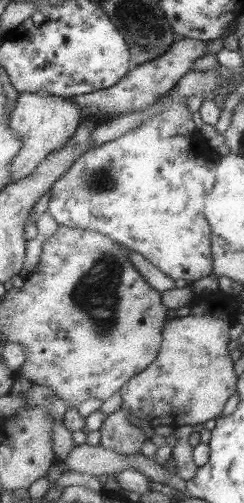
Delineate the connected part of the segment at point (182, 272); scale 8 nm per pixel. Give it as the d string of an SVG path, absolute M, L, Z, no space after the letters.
M169 93L162 96L159 100L163 103L163 110L161 110L161 112L157 112L157 114L145 118L145 120L139 122L135 128L127 130L127 132L117 136L114 140L91 147L83 152L83 154L73 162L71 169L65 172L57 181L53 182L51 189L49 189L51 195L49 196L46 213L53 217L57 225L97 231L99 234L103 234L111 238L114 242L123 245L123 247L140 253L148 263L151 263L170 279L174 281L180 279L192 283L200 278L212 276L213 259L211 259L210 254L210 237L212 236L212 232L210 226L206 224L207 219L200 215L202 211L200 202L204 199L205 195L211 192L211 188L215 183L215 170L220 156L214 151L210 152L202 136L199 135L198 129L195 128L191 120L191 112L187 110L186 102L181 102L181 98L177 98L177 102L173 102Z

